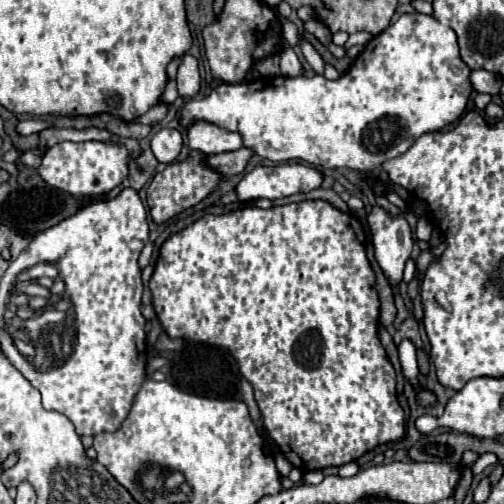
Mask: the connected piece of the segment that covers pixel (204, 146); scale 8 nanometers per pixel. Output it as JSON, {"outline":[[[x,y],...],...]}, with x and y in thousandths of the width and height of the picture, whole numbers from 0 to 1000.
{"outline":[[[387,242],[371,258],[371,266],[375,266],[375,298],[399,302],[399,306],[462,302],[482,290],[478,270],[470,262],[442,258],[415,242]]]}

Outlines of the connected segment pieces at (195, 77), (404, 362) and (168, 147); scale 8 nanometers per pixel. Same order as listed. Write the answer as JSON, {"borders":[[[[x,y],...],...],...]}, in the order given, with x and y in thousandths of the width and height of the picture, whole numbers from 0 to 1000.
{"borders":[[[[375,107],[363,111],[355,135],[351,135],[351,175],[355,175],[355,190],[359,194],[383,194],[391,190],[399,171],[399,155],[395,155],[395,135],[391,135],[391,119]]],[[[800,675],[792,687],[792,714],[796,714],[796,730],[808,754],[815,754],[819,762],[827,762],[827,746],[831,746],[831,730],[827,730],[827,694],[819,687],[815,675]]],[[[319,254],[300,274],[300,294],[315,321],[343,321],[363,294],[359,262],[347,254]]]]}

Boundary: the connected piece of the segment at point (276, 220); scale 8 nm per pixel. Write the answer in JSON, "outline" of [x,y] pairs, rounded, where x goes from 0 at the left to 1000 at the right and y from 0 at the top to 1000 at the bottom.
{"outline":[[[605,397],[593,405],[542,409],[534,417],[486,409],[462,417],[454,425],[407,425],[387,437],[367,456],[339,464],[319,496],[315,516],[296,556],[296,571],[304,583],[304,611],[312,631],[319,635],[327,659],[339,671],[367,671],[383,679],[423,683],[435,690],[450,690],[458,706],[474,718],[478,742],[498,758],[506,774],[506,794],[522,829],[522,845],[530,861],[554,881],[569,913],[593,933],[637,933],[649,925],[681,925],[688,917],[704,917],[724,897],[740,893],[752,881],[784,877],[804,857],[804,821],[784,786],[784,734],[764,706],[764,690],[748,667],[752,643],[752,591],[744,579],[744,544],[724,508],[724,460],[704,429],[681,425],[661,413],[645,397]]]}

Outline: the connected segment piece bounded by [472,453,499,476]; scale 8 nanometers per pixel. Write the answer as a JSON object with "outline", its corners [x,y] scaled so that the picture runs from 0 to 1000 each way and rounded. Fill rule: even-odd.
{"outline":[[[960,899],[954,901],[946,911],[946,917],[937,925],[938,944],[952,940],[964,927],[972,923],[984,923],[988,919],[988,909],[980,899]]]}

